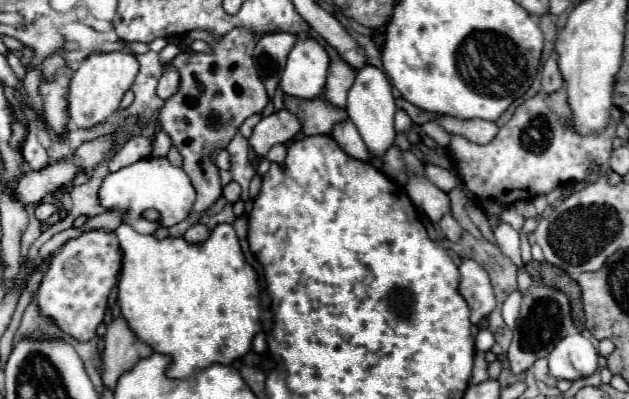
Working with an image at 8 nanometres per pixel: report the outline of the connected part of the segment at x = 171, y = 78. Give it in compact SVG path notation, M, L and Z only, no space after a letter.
M166 68L166 74L162 74L162 78L158 82L158 88L156 88L158 98L162 98L162 100L170 98L178 90L178 80L180 80L178 72L174 68Z

